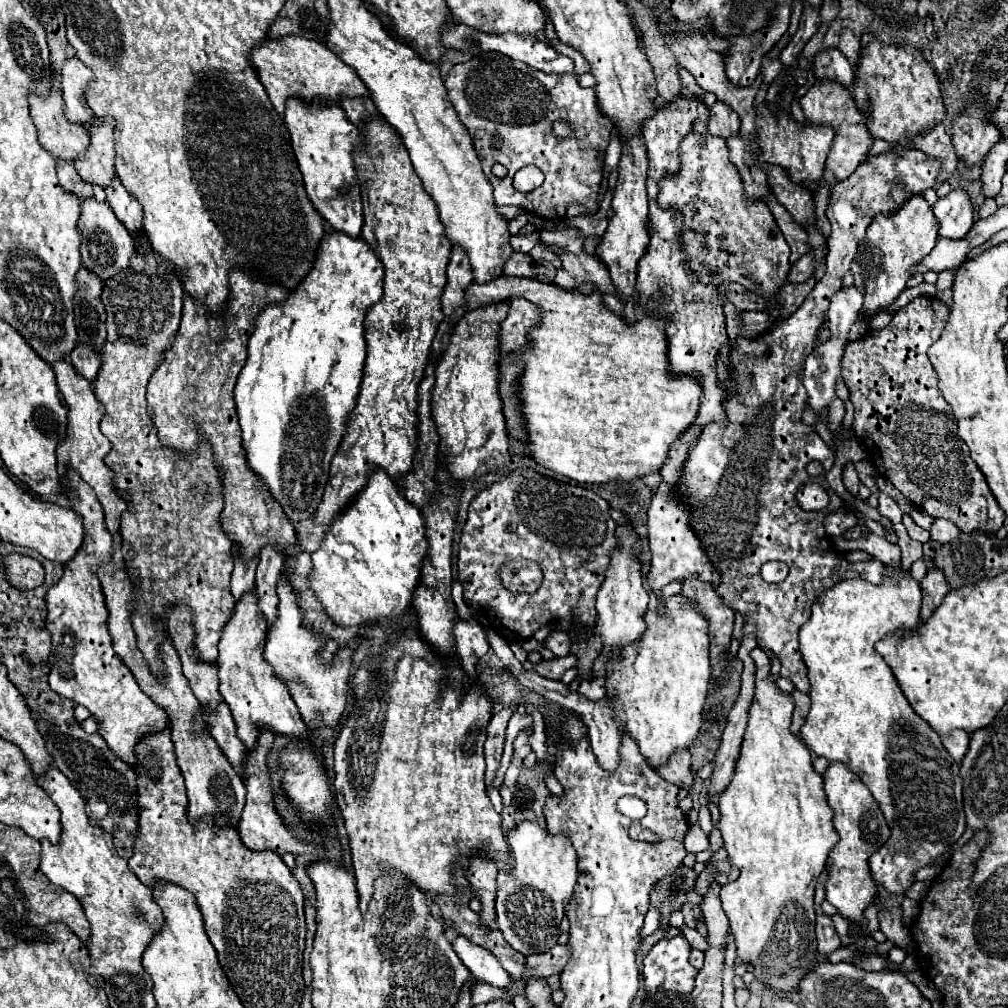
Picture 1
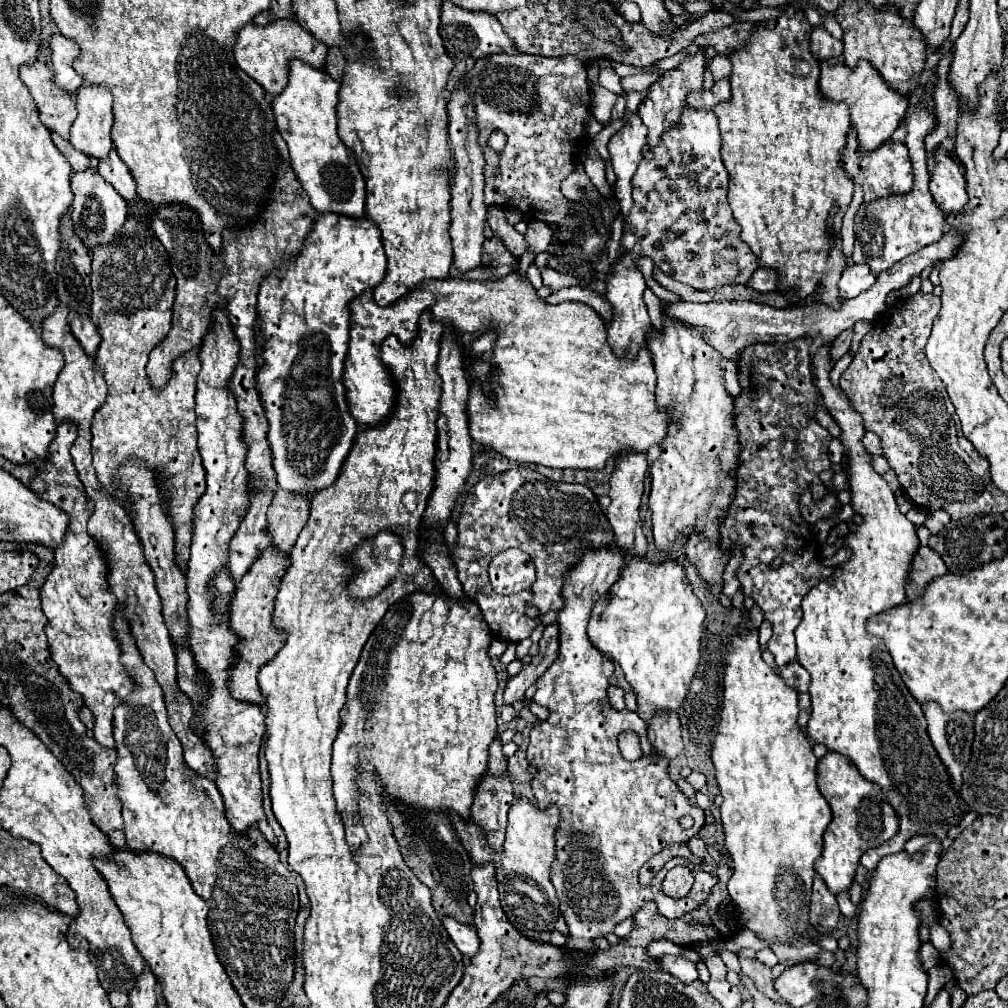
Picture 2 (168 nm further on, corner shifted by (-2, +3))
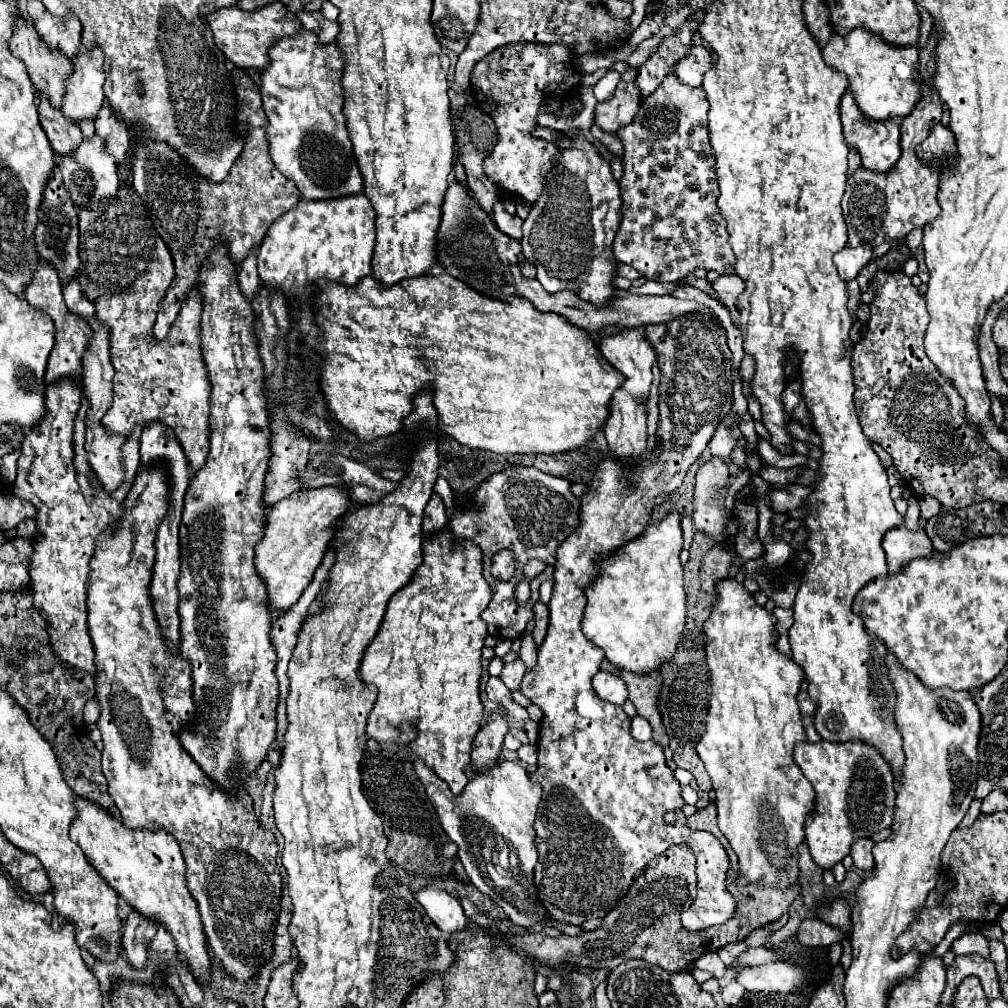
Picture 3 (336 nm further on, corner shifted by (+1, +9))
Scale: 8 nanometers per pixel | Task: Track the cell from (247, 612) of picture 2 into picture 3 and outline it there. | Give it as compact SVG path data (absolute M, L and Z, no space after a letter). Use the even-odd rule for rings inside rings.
M339 487L295 491L271 507L265 537L255 547L255 567L269 589L269 607L273 611L287 611L297 603L331 543L335 525L349 507L349 493Z

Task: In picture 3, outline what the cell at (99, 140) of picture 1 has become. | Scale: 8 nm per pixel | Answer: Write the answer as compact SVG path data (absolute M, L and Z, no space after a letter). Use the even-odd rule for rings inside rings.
M79 47L73 59L73 71L65 81L61 111L71 121L95 119L103 105L103 51Z

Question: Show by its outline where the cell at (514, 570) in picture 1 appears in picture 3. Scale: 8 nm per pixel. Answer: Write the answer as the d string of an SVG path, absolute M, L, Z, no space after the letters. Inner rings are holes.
M499 551L493 557L493 577L495 579L507 579L507 577L511 577L513 571L515 571L515 563L513 563L511 553Z

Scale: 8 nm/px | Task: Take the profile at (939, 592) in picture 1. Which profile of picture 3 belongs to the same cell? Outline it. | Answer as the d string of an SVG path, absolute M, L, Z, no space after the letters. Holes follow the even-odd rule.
M915 497L907 499L909 507L903 515L903 525L887 531L883 535L883 549L887 555L887 565L891 573L897 573L901 565L911 559L927 557L933 551L931 539L927 537L925 529L919 527L919 503Z

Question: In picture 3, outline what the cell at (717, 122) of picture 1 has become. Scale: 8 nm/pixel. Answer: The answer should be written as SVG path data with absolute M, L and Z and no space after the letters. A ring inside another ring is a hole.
M691 45L689 53L675 63L677 77L683 83L691 85L691 87L701 87L703 73L707 69L711 69L711 55L709 55L709 51L703 45L699 45L699 47Z

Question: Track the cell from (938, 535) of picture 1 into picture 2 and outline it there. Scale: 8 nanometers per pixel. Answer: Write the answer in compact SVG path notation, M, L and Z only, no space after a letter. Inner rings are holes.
M932 511L932 513L928 513L924 525L930 529L932 535L936 535L946 527L946 523L950 523L950 515L946 511Z

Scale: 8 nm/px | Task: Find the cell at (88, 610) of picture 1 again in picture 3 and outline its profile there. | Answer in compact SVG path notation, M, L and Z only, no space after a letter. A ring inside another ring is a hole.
M63 377L55 381L55 385L47 385L45 389L45 415L43 419L31 427L21 443L21 455L17 459L17 481L13 493L21 499L31 501L37 507L37 531L33 537L33 555L31 555L31 593L35 599L35 607L41 611L47 619L49 625L49 637L51 637L51 647L53 651L73 669L81 669L87 673L95 673L93 665L93 649L91 641L87 637L87 605L85 605L85 585L89 579L89 559L95 551L95 537L107 529L109 525L115 523L117 517L123 515L121 501L129 492L135 479L135 471L139 471L141 457L139 457L139 435L141 427L137 425L129 435L127 441L123 443L123 467L125 467L125 479L123 485L115 493L105 493L101 485L95 485L93 489L93 499L91 503L85 501L79 483L77 483L77 469L73 465L75 461L75 451L73 451L73 421L77 417L79 405L81 405L81 385L79 381L73 381L69 377Z

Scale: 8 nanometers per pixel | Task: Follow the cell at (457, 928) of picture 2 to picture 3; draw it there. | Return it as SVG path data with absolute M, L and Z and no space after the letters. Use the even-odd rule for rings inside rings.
M435 883L423 885L423 889L419 889L415 893L415 899L421 903L421 907L429 915L429 919L441 931L453 933L453 931L465 929L469 919L465 917L459 901L453 895L449 895L445 889L441 889L439 885L435 885Z

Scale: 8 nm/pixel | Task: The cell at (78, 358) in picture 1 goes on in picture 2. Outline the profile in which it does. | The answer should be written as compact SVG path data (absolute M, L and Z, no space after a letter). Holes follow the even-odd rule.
M76 315L74 321L70 323L70 329L72 329L72 335L78 339L80 347L86 351L86 355L92 357L100 345L100 335L94 323L90 321L90 317L86 315L86 319L82 319L82 315Z

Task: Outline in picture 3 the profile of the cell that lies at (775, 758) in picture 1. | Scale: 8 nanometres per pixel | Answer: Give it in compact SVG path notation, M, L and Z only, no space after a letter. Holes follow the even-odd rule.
M721 579L717 585L717 601L711 609L711 615L709 619L703 623L703 633L707 637L707 643L705 643L705 657L707 657L707 669L711 673L711 695L709 695L709 709L707 709L707 721L705 721L705 731L697 743L697 755L701 757L701 761L705 763L705 769L711 777L711 783L713 783L713 789L717 791L717 799L715 799L715 805L717 805L717 819L719 819L719 829L721 833L725 835L725 839L729 841L729 845L733 847L733 851L737 853L739 857L739 869L741 869L741 879L739 879L739 885L745 885L745 883L751 883L751 881L763 881L767 885L775 885L779 889L787 889L791 887L795 881L797 881L797 875L799 875L799 867L797 867L797 847L799 843L805 839L805 819L807 815L811 813L813 809L813 801L815 801L815 791L811 787L811 783L805 779L805 775L801 773L801 769L795 765L793 761L793 747L795 743L799 741L805 741L807 735L805 735L805 729L803 729L803 723L801 723L801 713L799 713L799 707L797 707L797 693L799 693L799 685L803 681L803 669L787 655L779 653L777 651L777 645L775 645L775 615L769 613L765 607L757 605L753 593L749 593L737 579Z

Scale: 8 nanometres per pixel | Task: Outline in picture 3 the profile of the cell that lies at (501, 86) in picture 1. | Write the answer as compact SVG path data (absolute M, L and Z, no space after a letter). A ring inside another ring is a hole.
M511 43L491 51L475 63L471 87L475 105L497 123L499 141L485 161L485 173L503 189L515 193L527 203L543 191L543 177L553 167L553 157L559 155L555 143L531 135L537 129L535 115L545 113L545 99L571 95L579 87L581 75L573 69L573 55L564 44Z

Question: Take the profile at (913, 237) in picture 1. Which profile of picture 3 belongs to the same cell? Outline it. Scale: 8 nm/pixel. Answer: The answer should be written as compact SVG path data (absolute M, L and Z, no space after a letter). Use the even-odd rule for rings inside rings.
M931 41L921 49L919 73L923 77L923 97L919 105L901 121L901 157L891 171L871 171L865 167L855 169L847 177L847 187L841 199L843 217L849 231L849 247L857 247L861 243L871 243L873 247L881 245L887 239L903 239L917 225L925 225L939 215L937 205L937 189L939 189L939 169L925 167L915 155L915 145L923 141L929 133L931 125L941 121L941 101L939 95L925 83L925 79L933 79L935 73L935 57L931 53Z

